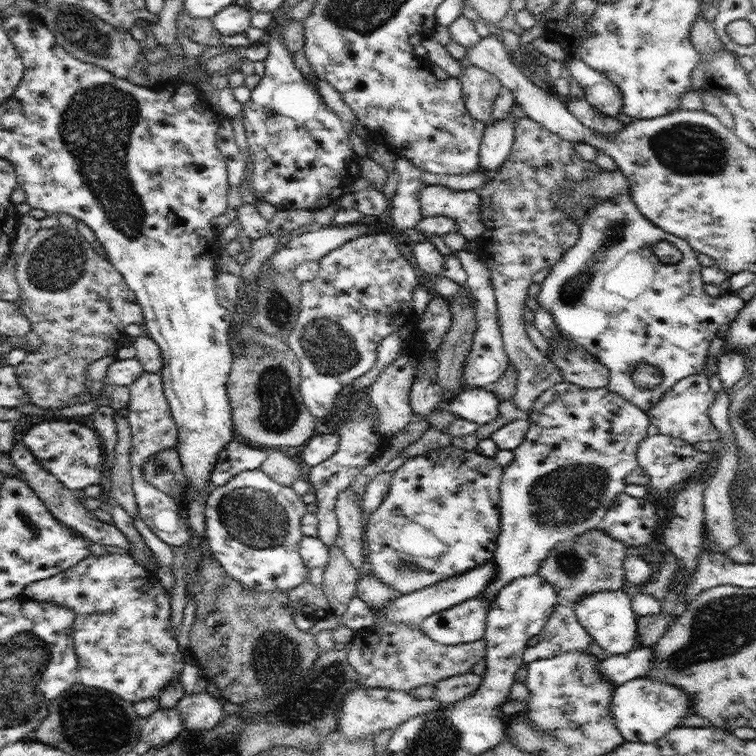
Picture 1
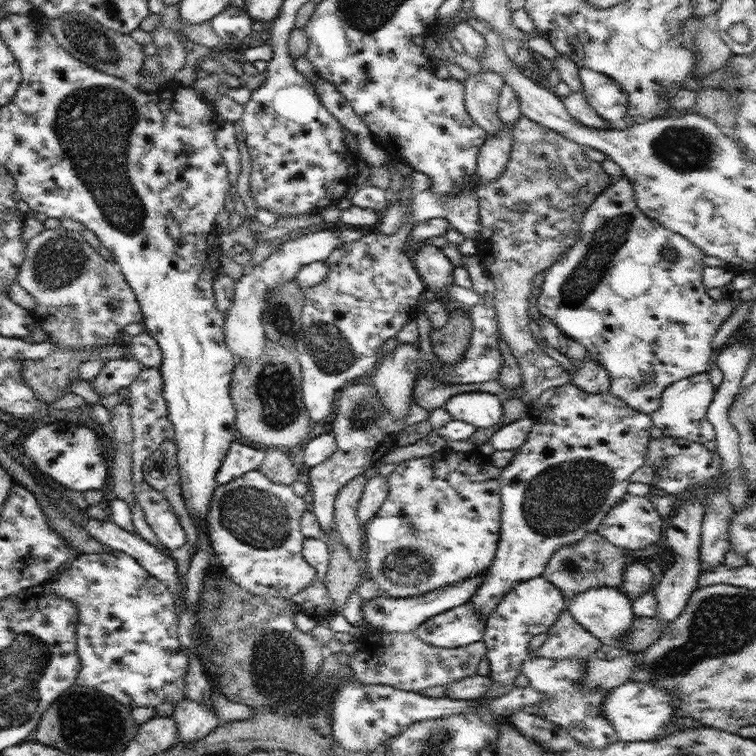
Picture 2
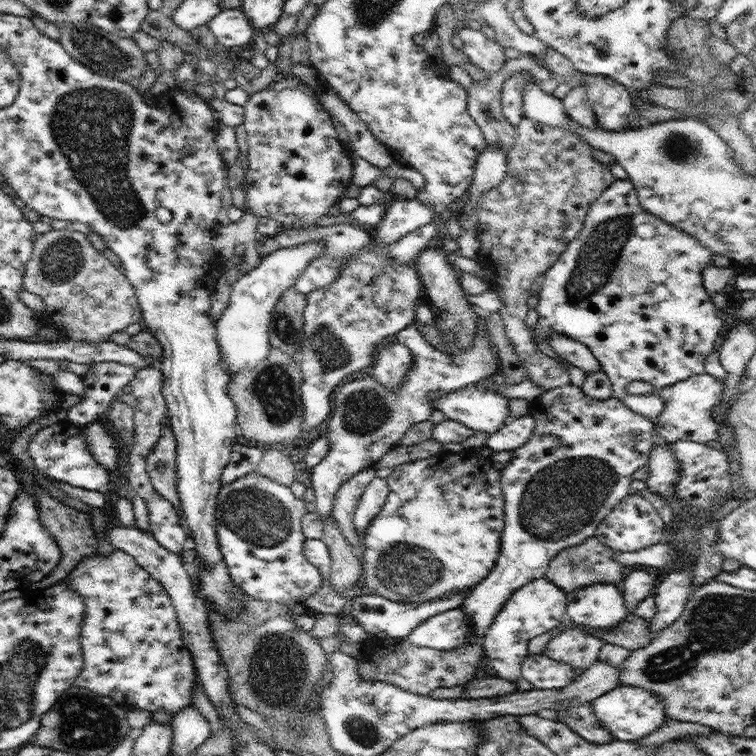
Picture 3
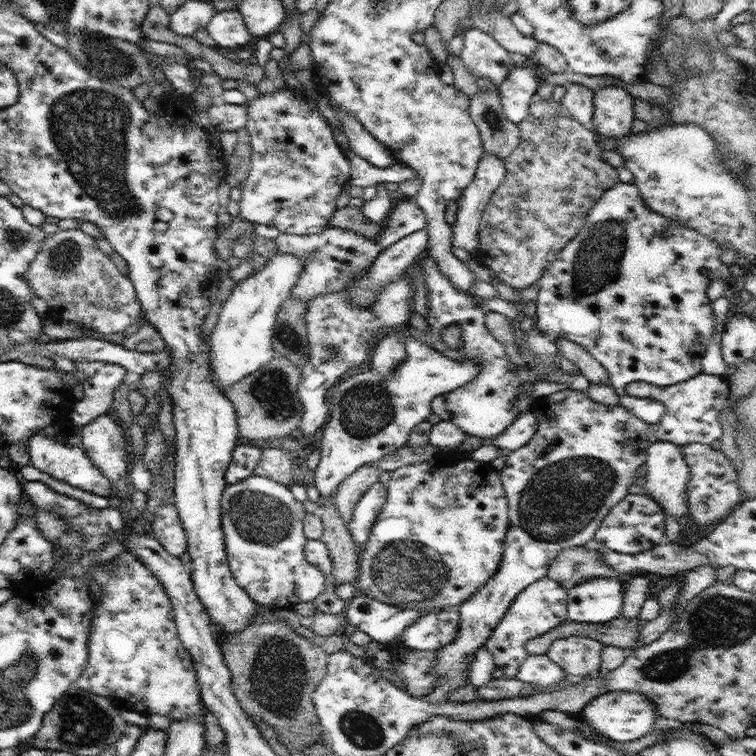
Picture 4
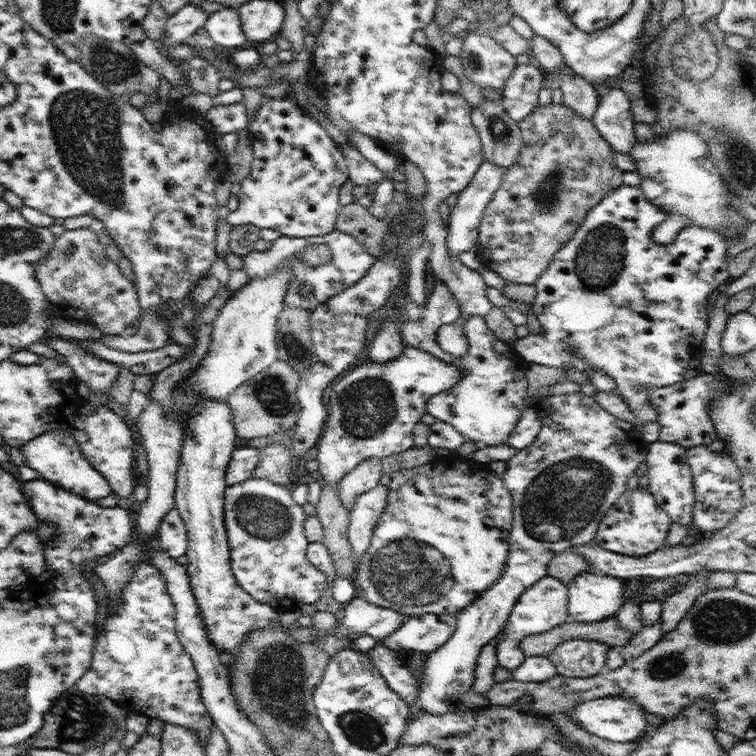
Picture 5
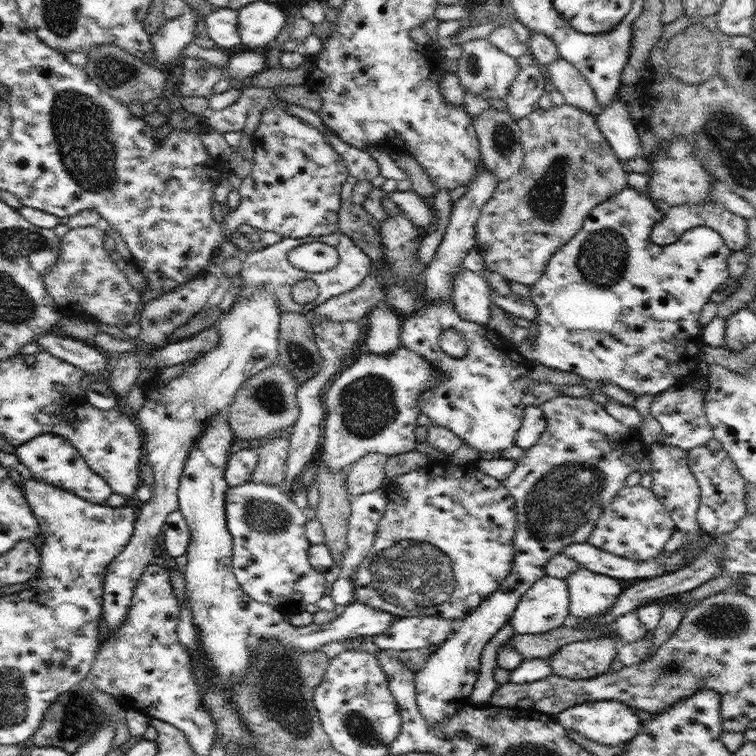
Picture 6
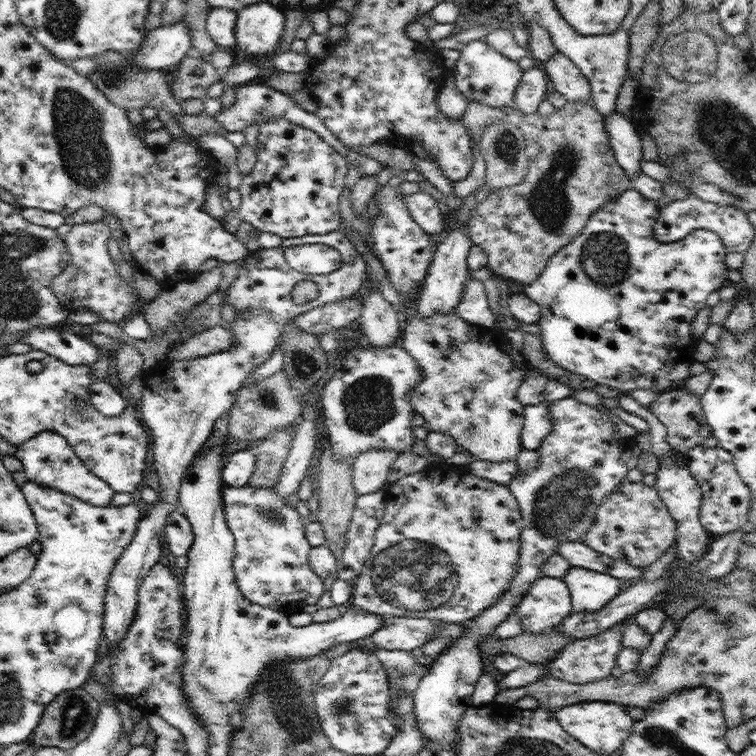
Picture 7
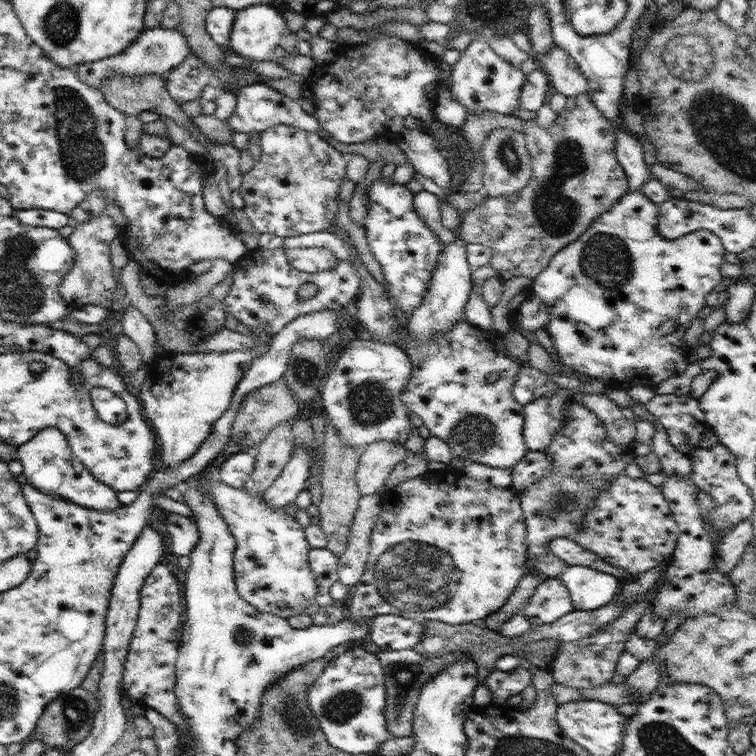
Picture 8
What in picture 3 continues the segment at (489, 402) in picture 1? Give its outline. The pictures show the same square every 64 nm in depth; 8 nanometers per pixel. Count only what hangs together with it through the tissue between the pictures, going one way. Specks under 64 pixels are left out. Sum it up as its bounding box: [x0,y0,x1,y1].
[434,383,510,434]

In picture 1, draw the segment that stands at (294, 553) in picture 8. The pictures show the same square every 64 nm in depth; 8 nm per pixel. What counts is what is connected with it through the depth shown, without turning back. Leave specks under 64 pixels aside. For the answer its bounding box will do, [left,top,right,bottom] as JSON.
[204,469,310,594]

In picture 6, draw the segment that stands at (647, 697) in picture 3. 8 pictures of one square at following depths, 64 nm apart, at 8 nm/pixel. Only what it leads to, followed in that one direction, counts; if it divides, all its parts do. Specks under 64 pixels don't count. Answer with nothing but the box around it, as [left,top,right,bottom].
[555,700,642,747]

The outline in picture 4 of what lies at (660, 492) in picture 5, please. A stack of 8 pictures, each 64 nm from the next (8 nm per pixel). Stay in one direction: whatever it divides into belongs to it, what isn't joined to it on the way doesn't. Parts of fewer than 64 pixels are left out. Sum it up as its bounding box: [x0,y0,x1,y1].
[643,441,691,518]

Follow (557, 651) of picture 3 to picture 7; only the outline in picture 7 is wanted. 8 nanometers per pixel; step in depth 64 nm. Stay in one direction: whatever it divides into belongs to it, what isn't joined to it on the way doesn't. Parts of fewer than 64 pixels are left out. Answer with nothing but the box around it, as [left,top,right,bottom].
[548,623,622,685]

